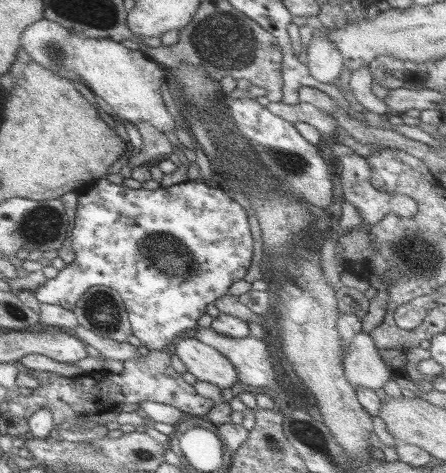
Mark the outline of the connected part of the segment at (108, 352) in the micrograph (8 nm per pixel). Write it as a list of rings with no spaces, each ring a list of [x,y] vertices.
[[[78,326],[71,333],[79,340],[82,340],[84,345],[95,348],[106,359],[126,362],[126,360],[138,360],[144,354],[144,350],[136,348],[128,342],[118,343],[108,338],[100,338],[92,330],[86,330],[82,326]]]

